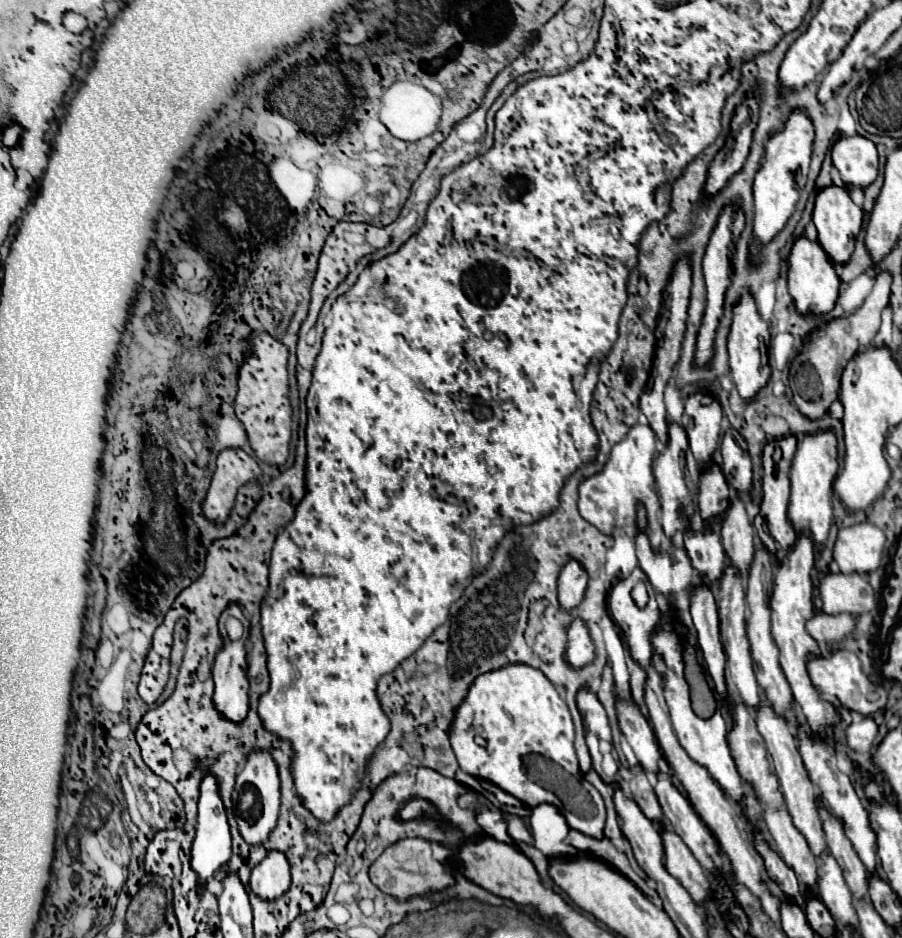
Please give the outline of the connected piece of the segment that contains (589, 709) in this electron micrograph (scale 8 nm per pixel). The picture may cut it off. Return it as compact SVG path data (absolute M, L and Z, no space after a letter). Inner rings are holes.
M578 693L576 697L578 701L578 709L582 713L584 719L584 729L586 729L586 743L592 755L592 763L598 775L602 775L602 755L598 753L598 743L600 739L606 739L612 743L612 735L610 735L610 725L608 725L608 717L604 707L600 705L598 697L594 693Z

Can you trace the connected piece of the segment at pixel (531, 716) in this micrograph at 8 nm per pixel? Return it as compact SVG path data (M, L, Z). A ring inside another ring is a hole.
M506 665L496 673L480 675L468 691L464 705L456 709L456 721L450 729L450 743L464 773L494 783L502 791L520 799L530 809L542 803L556 805L570 829L576 829L594 839L604 837L606 809L597 790L587 790L592 797L592 805L588 805L590 813L586 813L588 817L578 817L572 811L568 811L552 791L536 785L522 771L522 757L526 753L540 753L542 757L558 763L566 773L582 781L582 773L574 751L574 725L568 705L564 703L564 699L560 699L554 685L538 669L532 669L528 665ZM476 735L484 737L488 741L488 747L476 745Z

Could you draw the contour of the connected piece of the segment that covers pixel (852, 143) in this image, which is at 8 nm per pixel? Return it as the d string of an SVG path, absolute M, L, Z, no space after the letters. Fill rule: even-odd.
M860 135L840 139L832 147L832 163L838 169L846 189L864 189L878 177L876 147Z

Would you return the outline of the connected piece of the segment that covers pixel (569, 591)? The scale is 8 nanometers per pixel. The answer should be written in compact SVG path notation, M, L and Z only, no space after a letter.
M568 561L558 577L558 603L562 609L576 609L586 593L588 575L578 561Z

